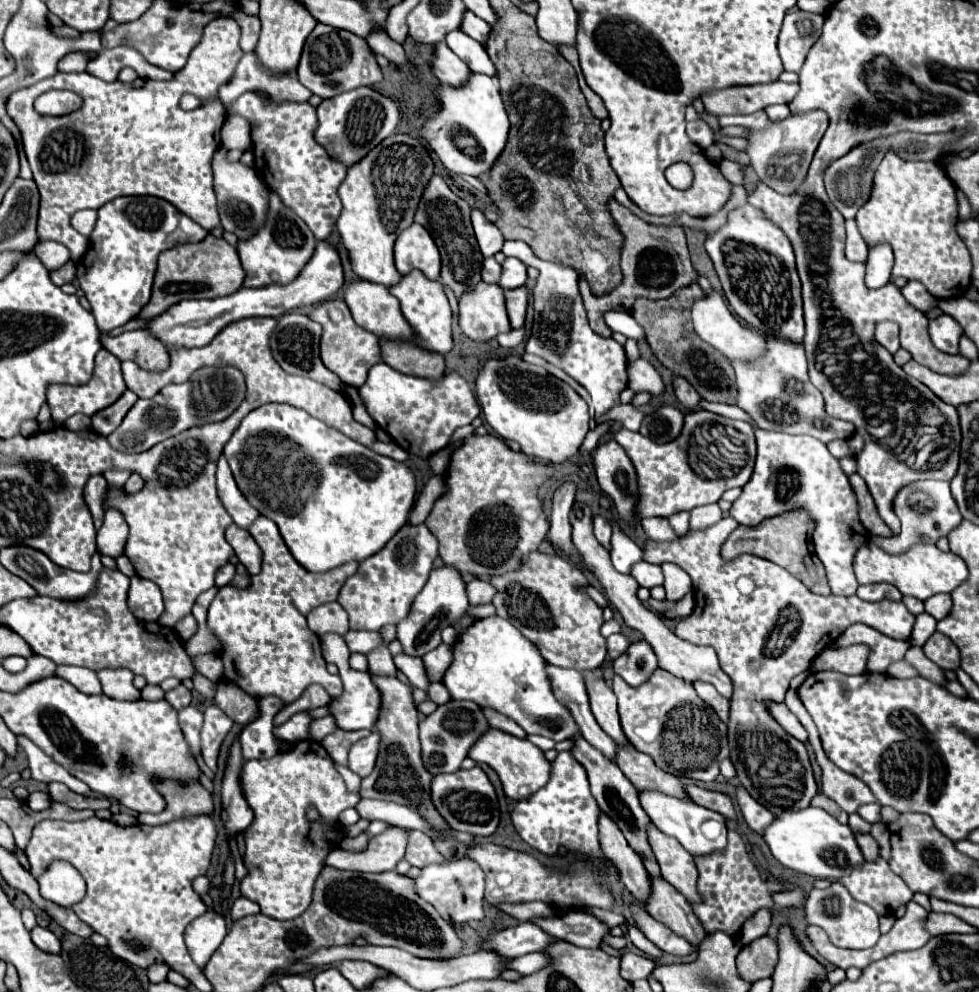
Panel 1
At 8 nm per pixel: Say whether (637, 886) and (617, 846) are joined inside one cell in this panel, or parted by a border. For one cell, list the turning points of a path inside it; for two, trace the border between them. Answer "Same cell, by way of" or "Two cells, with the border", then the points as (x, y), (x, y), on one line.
Same cell, by way of (638, 885)

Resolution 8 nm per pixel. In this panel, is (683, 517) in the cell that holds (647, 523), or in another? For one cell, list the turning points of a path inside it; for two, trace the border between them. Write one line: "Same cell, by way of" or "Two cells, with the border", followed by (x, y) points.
Two cells, with the border (669, 519), (669, 524), (671, 524), (673, 530), (676, 530), (677, 534), (683, 536)

